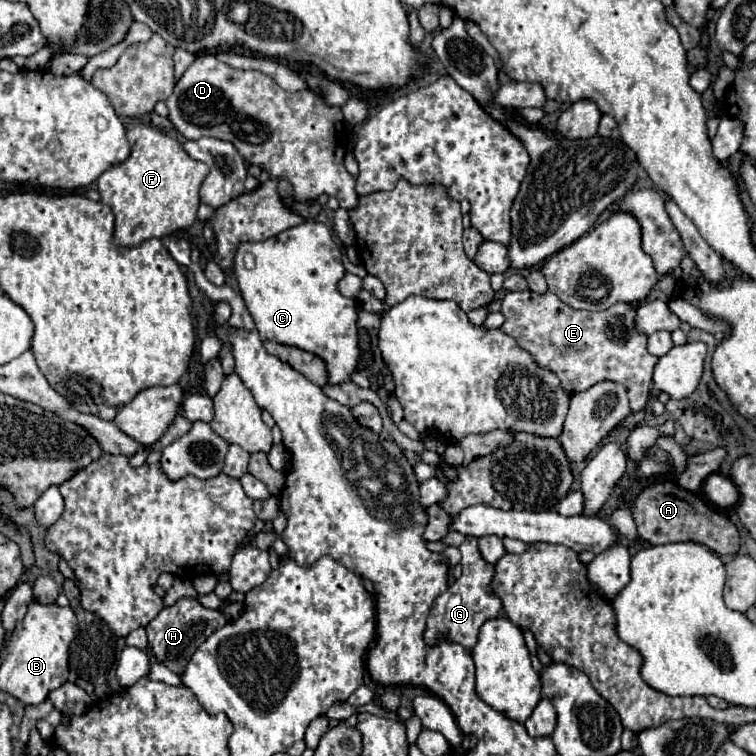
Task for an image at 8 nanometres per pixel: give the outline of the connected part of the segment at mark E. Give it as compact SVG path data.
M525 289L521 293L507 293L501 301L501 313L505 315L505 323L501 325L501 331L515 337L519 347L531 351L539 365L545 365L551 371L555 371L563 383L563 389L567 389L569 395L573 395L575 391L585 391L597 381L611 379L627 387L631 411L639 411L645 407L651 391L653 369L659 357L647 351L647 335L641 333L635 325L635 313L637 313L635 303L615 303L605 311L585 311L585 309L567 307L555 293L549 291L535 293L531 289Z

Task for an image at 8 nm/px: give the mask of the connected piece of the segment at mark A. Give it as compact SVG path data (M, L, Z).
M655 483L633 501L633 515L639 537L651 545L673 541L695 541L719 555L735 555L739 551L737 527L719 511L709 509L699 495L691 495L675 483Z

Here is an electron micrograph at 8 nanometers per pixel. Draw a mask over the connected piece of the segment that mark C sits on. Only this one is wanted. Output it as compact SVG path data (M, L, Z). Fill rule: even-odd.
M305 221L297 227L291 227L267 241L259 243L241 243L235 255L233 275L237 277L243 301L257 325L261 339L277 341L283 345L291 345L303 351L309 351L321 357L327 365L329 385L341 385L351 381L351 373L359 363L359 333L357 333L357 301L343 297L337 289L337 283L345 275L345 267L341 263L341 251L331 237L331 231L317 221Z

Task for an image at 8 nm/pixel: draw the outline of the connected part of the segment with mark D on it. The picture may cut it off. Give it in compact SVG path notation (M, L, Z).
M205 53L199 55L181 75L173 95L167 99L167 109L169 109L169 119L185 139L215 137L233 143L247 163L255 163L261 169L267 169L271 177L281 177L291 181L297 201L309 201L309 199L317 199L319 195L327 194L337 197L340 207L345 209L355 207L357 203L355 177L351 177L343 165L343 155L345 155L343 113L339 107L325 105L309 89L287 93L261 71L239 71L219 61L215 55Z

